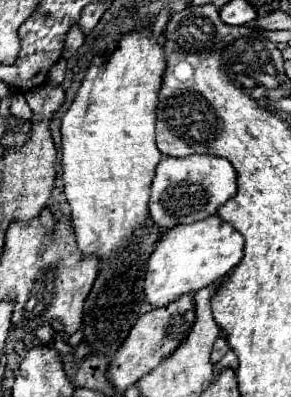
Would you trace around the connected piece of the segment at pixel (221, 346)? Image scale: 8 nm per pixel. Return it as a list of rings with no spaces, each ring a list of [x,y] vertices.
[[[220,335],[214,343],[214,351],[212,351],[212,363],[218,363],[226,353],[230,351],[230,345],[226,341],[226,335]]]

